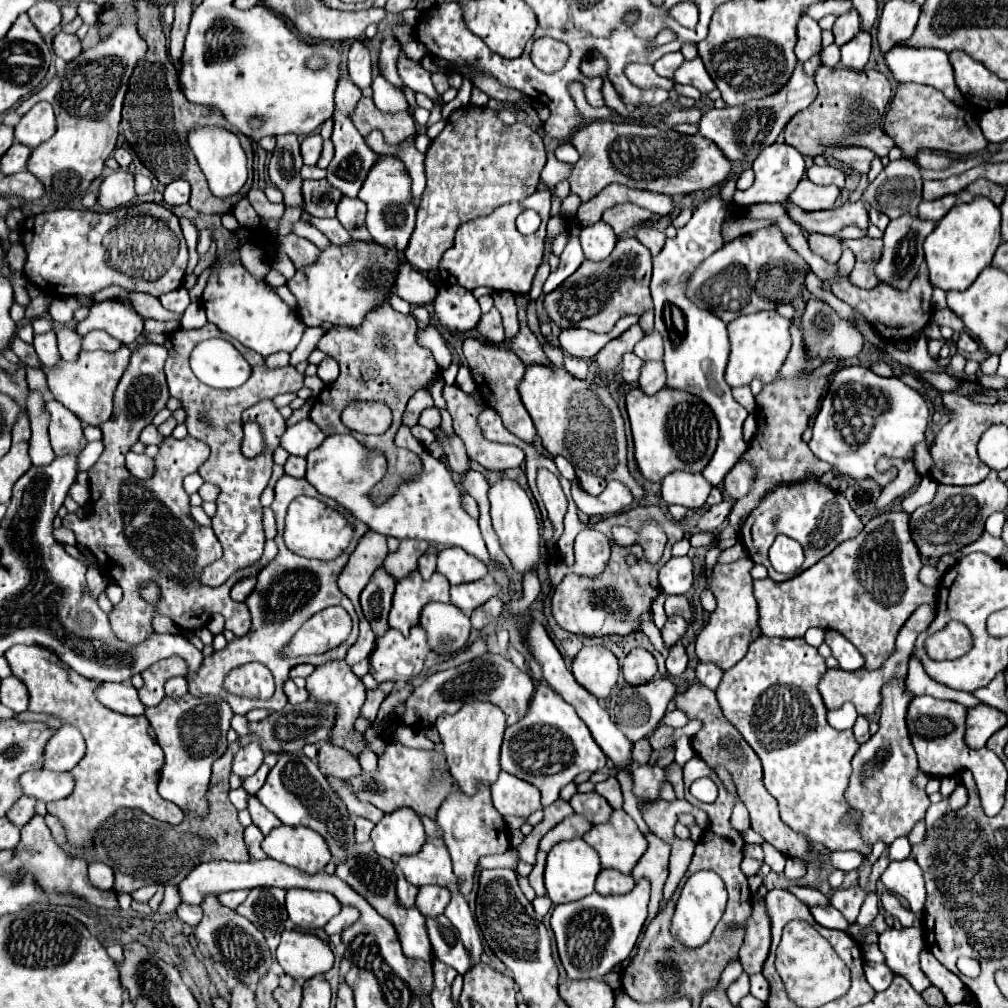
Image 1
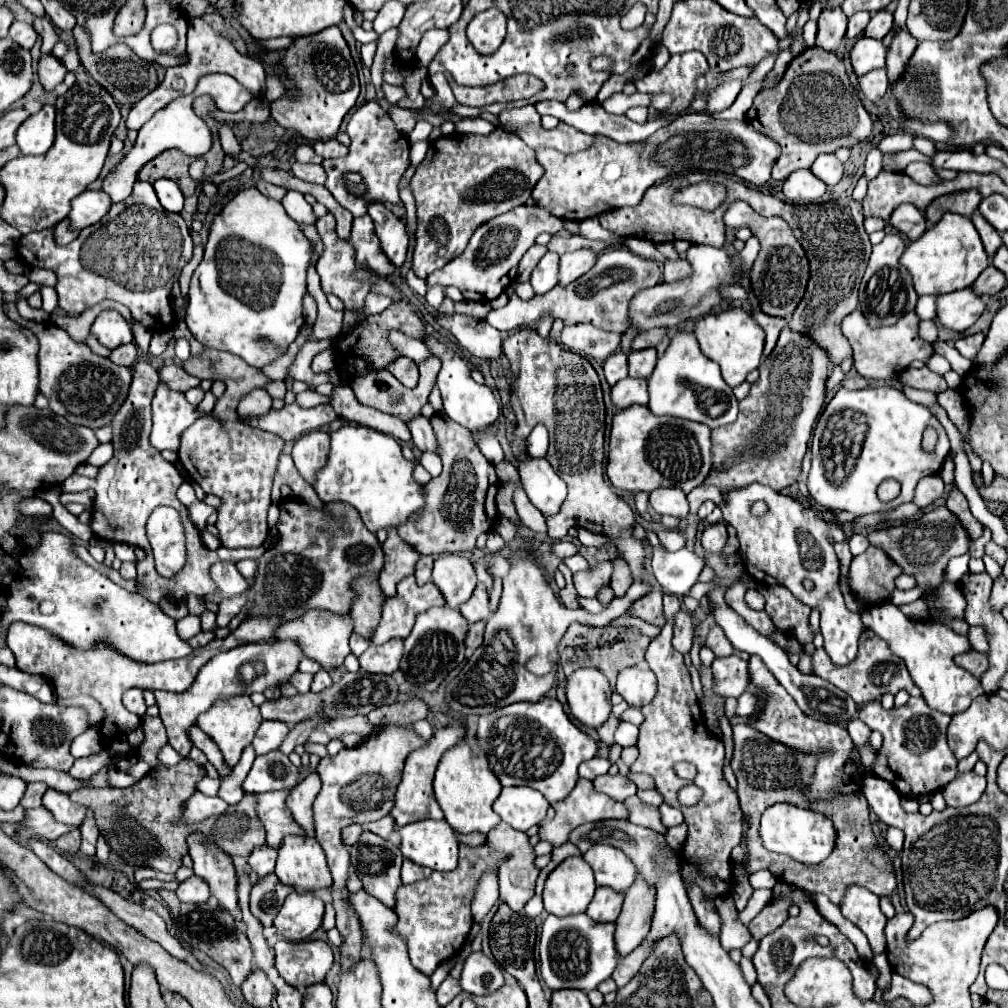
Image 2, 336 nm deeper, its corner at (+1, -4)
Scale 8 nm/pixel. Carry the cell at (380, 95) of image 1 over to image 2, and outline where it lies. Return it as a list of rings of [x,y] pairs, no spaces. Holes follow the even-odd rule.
[[[367,102],[357,108],[347,124],[347,134],[351,138],[349,154],[323,162],[327,172],[325,188],[353,216],[365,216],[367,206],[379,202],[387,206],[397,218],[403,218],[405,206],[399,198],[397,182],[409,168],[409,140],[395,128],[393,120],[379,106],[379,102]]]

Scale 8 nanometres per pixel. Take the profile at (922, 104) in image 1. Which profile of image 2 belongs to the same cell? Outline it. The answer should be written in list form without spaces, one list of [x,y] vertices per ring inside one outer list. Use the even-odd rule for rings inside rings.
[[[895,24],[893,30],[895,30],[895,36],[893,36],[891,46],[887,48],[887,66],[885,66],[891,82],[895,82],[903,74],[907,60],[911,58],[911,54],[917,48],[917,40],[907,32],[905,26]]]

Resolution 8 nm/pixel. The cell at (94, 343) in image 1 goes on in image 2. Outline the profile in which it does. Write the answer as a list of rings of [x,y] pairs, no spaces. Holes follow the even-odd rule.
[[[131,342],[131,344],[123,344],[119,348],[115,348],[109,356],[111,362],[119,364],[119,366],[133,366],[135,360],[137,360],[137,346]]]

